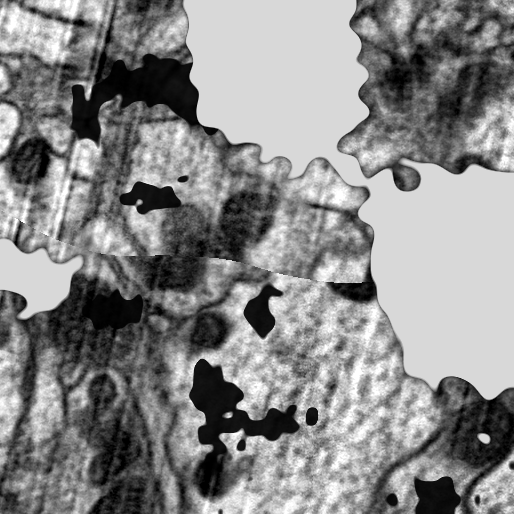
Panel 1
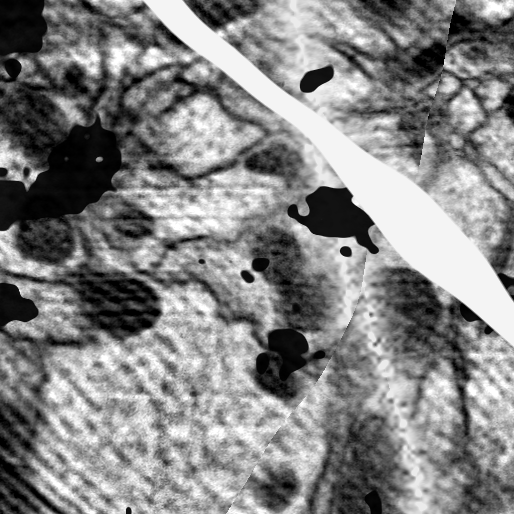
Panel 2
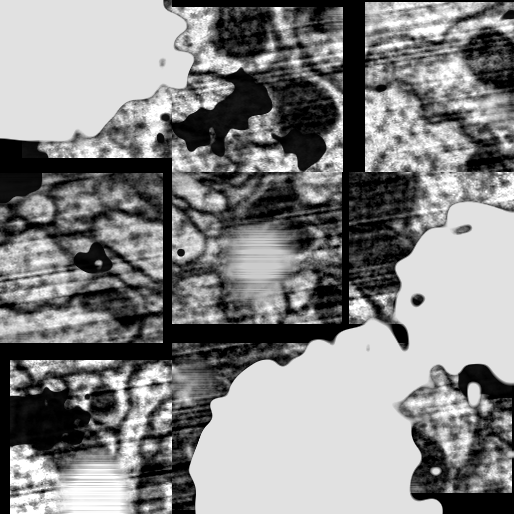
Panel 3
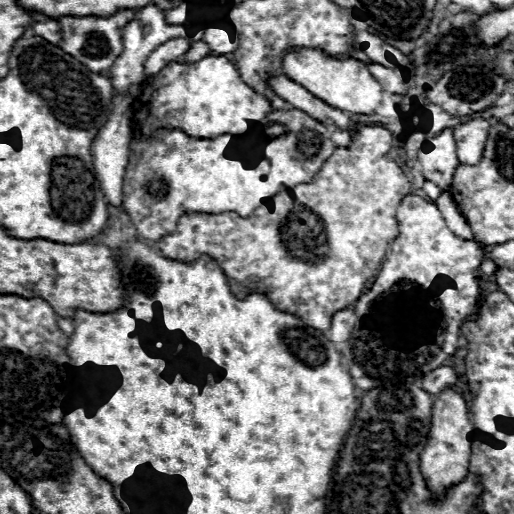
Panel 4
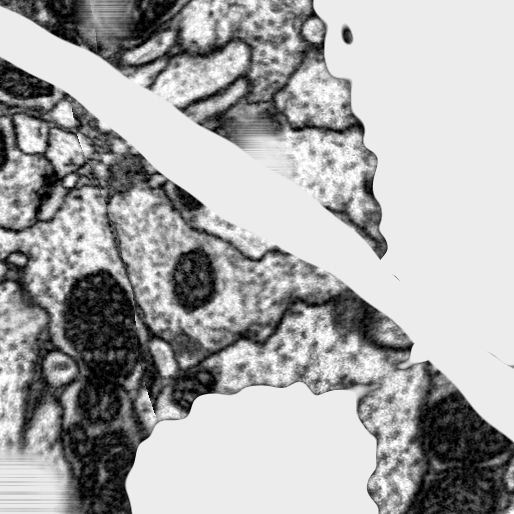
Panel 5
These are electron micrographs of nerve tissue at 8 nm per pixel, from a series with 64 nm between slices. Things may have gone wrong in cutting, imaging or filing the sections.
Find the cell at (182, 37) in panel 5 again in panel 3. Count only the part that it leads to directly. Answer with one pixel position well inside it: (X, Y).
(78, 202)

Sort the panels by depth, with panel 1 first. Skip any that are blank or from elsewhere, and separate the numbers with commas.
1, 2, 3, 4, 5

